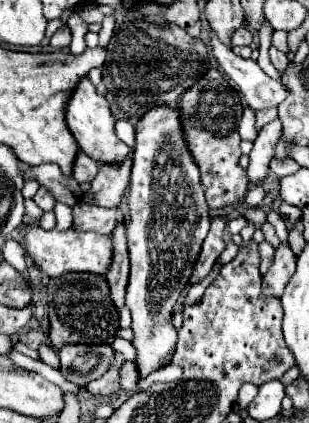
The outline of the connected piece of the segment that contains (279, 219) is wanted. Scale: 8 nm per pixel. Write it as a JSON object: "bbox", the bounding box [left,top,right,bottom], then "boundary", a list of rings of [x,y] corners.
{"bbox":[267,211,289,241],"boundary":[[[269,211],[269,213],[267,213],[267,221],[269,221],[269,223],[275,227],[277,237],[279,237],[281,241],[287,241],[289,231],[287,231],[287,225],[285,225],[283,215],[281,215],[281,213],[277,213],[277,211]]]}

